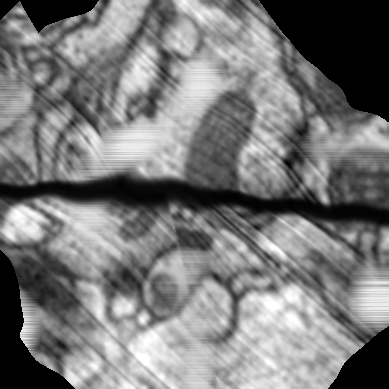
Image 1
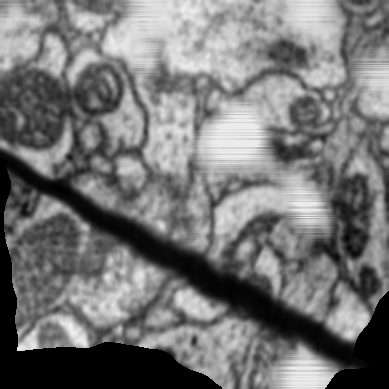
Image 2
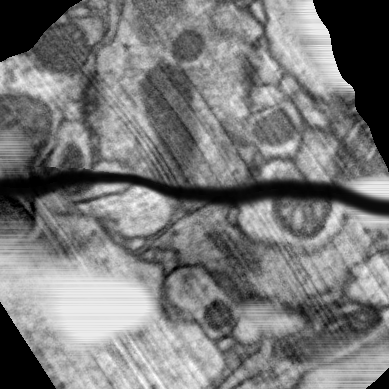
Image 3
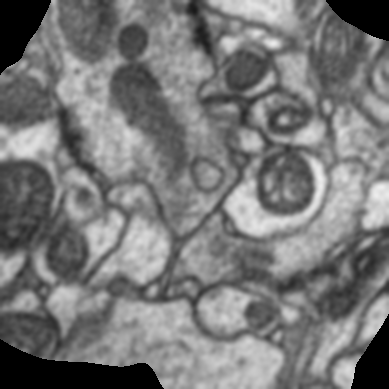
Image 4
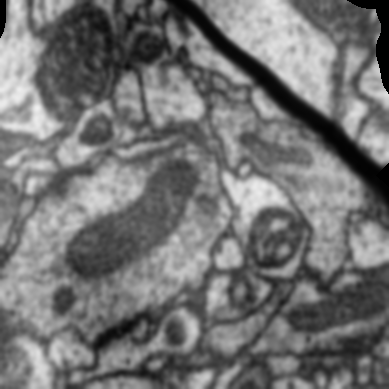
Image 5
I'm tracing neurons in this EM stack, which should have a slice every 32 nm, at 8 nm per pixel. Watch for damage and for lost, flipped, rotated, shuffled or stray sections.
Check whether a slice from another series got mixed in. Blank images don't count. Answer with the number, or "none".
none

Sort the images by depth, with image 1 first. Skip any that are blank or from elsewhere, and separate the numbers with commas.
1, 5, 3, 4, 2

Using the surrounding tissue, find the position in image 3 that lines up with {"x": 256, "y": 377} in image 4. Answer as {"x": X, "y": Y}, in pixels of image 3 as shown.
{"x": 186, "y": 373}

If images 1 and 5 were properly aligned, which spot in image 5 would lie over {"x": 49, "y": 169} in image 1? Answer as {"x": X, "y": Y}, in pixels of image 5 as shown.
{"x": 271, "y": 301}

